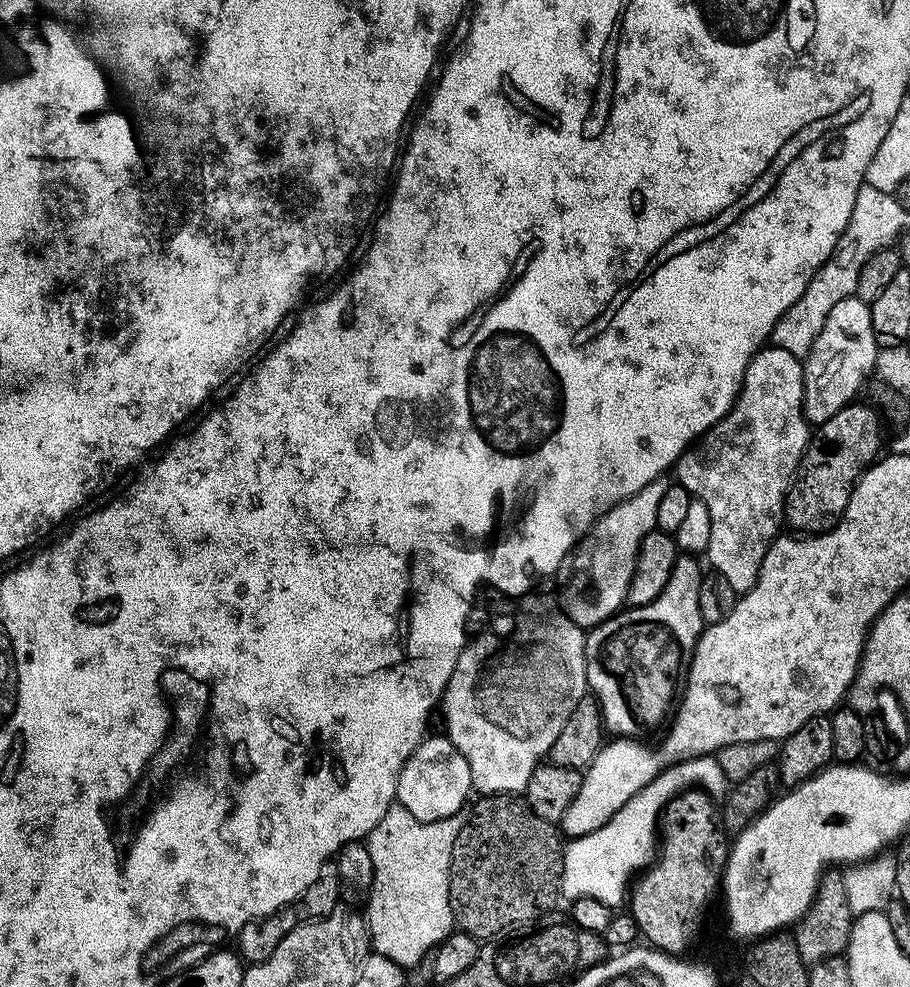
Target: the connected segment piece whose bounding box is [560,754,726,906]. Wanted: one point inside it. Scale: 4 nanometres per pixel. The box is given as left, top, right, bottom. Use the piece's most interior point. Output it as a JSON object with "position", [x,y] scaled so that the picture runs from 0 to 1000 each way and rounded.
{"position":[662,875]}

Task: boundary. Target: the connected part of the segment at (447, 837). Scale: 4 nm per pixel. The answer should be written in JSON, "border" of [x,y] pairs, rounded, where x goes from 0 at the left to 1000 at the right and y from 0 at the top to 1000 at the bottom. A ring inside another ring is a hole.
{"border":[[[435,813],[402,848],[411,875],[410,898],[402,909],[402,935],[407,960],[412,968],[429,971],[441,981],[452,983],[466,968],[469,970],[497,947],[499,933],[492,909],[492,882],[499,853],[510,832],[511,828],[502,825],[467,833],[455,829],[451,821]]]}

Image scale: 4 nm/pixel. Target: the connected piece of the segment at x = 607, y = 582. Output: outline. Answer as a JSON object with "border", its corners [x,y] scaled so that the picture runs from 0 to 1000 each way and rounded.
{"border":[[[733,481],[724,482],[719,488],[705,492],[701,501],[676,511],[656,526],[651,538],[633,552],[626,563],[629,581],[618,604],[619,619],[643,638],[649,638],[664,628],[669,628],[687,615],[690,607],[692,586],[701,565],[705,545],[721,535],[723,509],[732,501],[736,486]]]}

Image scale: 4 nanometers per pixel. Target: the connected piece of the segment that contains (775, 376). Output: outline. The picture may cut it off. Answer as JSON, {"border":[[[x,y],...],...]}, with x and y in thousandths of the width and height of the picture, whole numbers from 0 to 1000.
{"border":[[[841,351],[820,371],[818,390],[804,408],[804,416],[799,417],[742,468],[742,485],[764,506],[776,509],[776,517],[780,517],[780,553],[776,566],[782,570],[781,579],[793,582],[811,602],[822,600],[833,590],[837,565],[842,565],[842,557],[858,538],[866,492],[888,455],[889,445],[890,427],[884,421],[884,371],[880,362],[868,359],[868,355]]]}

